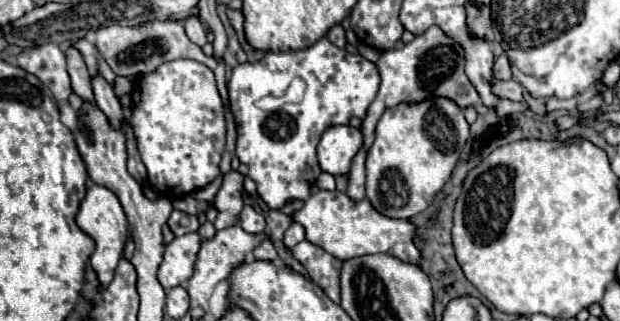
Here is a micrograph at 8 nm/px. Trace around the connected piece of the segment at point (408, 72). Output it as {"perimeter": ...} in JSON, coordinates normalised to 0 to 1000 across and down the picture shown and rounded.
{"perimeter":[[[690,87],[690,100],[684,100],[681,112],[671,112],[665,131],[652,137],[652,150],[629,156],[629,162],[616,168],[610,181],[606,206],[610,206],[610,224],[613,224],[613,280],[610,280],[610,299],[603,305],[603,318],[594,330],[590,361],[584,368],[581,411],[584,411],[587,442],[584,442],[577,480],[571,486],[565,536],[558,548],[558,567],[561,567],[558,604],[565,611],[568,629],[581,629],[581,623],[590,617],[590,604],[587,604],[587,573],[590,573],[587,498],[590,498],[594,461],[603,442],[606,380],[613,374],[619,343],[635,336],[648,318],[674,324],[674,318],[690,312],[690,305],[723,305],[723,312],[735,318],[742,336],[768,330],[771,312],[774,312],[768,274],[758,262],[758,249],[748,231],[745,143],[739,131],[726,125],[710,87]]]}

